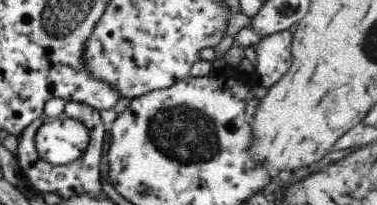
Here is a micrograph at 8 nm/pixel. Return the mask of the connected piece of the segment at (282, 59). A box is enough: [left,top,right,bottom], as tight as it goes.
[251,30,291,88]

